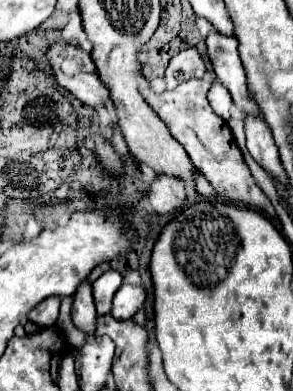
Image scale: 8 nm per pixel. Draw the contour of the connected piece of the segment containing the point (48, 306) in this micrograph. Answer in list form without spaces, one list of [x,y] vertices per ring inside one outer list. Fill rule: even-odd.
[[[59,296],[53,298],[45,298],[45,302],[39,302],[31,312],[29,312],[29,320],[35,322],[37,326],[45,328],[45,326],[55,326],[59,316]]]

